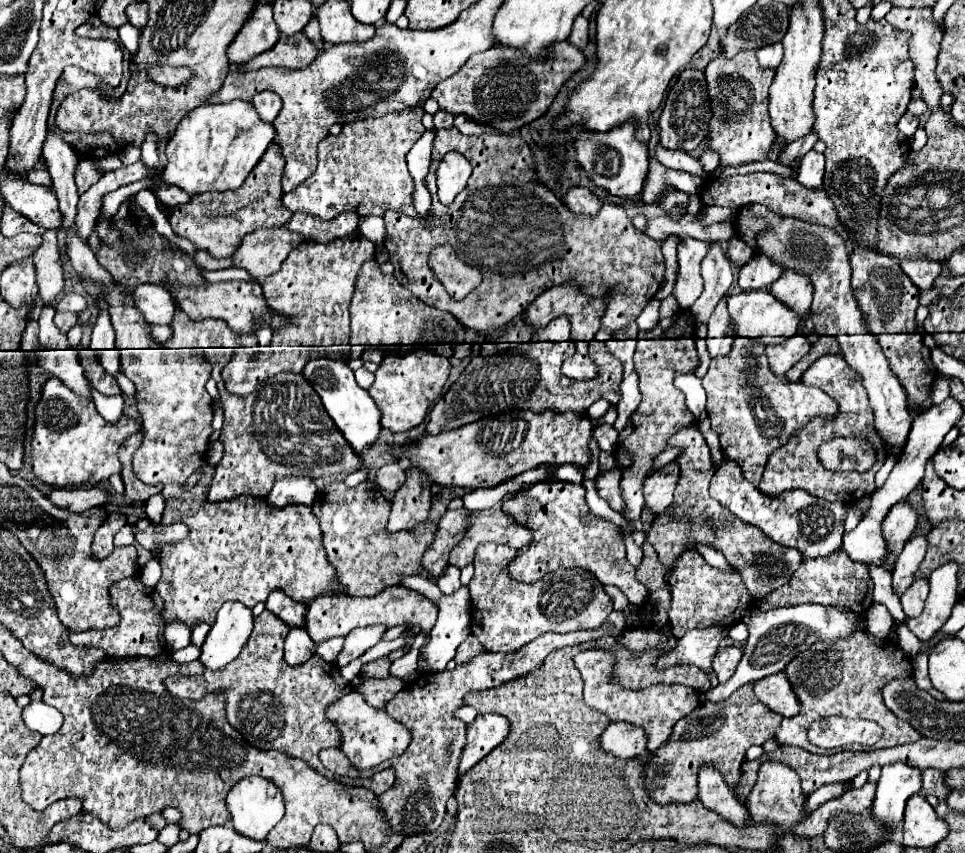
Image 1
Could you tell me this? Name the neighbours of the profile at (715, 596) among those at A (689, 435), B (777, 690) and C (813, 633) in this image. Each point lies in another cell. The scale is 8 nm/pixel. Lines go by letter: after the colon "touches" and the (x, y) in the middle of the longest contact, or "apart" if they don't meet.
A: touches (744, 583)
B: apart
C: touches (747, 611)

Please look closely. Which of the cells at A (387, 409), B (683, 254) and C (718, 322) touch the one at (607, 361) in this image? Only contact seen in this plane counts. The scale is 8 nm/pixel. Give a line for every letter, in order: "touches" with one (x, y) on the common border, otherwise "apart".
A: touches (431, 408)
B: apart
C: apart

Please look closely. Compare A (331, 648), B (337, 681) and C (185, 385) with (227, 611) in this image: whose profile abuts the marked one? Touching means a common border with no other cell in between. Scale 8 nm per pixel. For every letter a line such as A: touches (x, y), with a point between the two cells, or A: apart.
A: apart
B: touches (240, 650)
C: touches (229, 601)

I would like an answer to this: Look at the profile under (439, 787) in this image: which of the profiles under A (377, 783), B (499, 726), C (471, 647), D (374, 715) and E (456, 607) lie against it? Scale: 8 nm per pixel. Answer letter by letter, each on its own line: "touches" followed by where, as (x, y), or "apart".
A: touches (382, 770)
B: touches (461, 751)
C: touches (471, 659)
D: touches (387, 759)
E: touches (435, 672)

